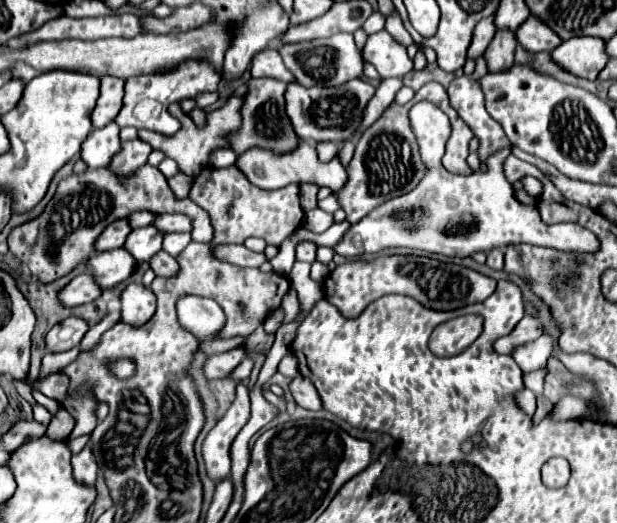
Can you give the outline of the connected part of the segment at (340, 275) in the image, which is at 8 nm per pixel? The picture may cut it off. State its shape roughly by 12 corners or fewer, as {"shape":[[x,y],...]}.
{"shape":[[427,256],[349,260],[324,282],[345,318],[385,294],[433,310],[487,300],[495,280]]}

